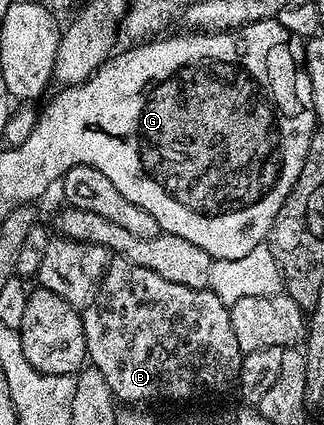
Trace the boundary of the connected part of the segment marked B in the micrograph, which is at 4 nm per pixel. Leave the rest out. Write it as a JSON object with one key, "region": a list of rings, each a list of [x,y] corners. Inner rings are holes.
{"region":[[[112,258],[107,264],[107,271],[103,274],[103,280],[99,282],[95,298],[82,308],[83,328],[85,329],[85,341],[87,342],[87,359],[109,381],[109,389],[112,396],[123,405],[151,405],[158,399],[187,399],[195,391],[198,383],[203,383],[207,391],[219,391],[236,382],[239,378],[241,361],[245,352],[237,345],[237,336],[233,333],[233,323],[228,304],[221,301],[209,289],[189,289],[185,285],[177,285],[173,281],[165,281],[165,277],[157,277],[153,269],[145,269],[141,265],[133,265],[127,259]]]}

